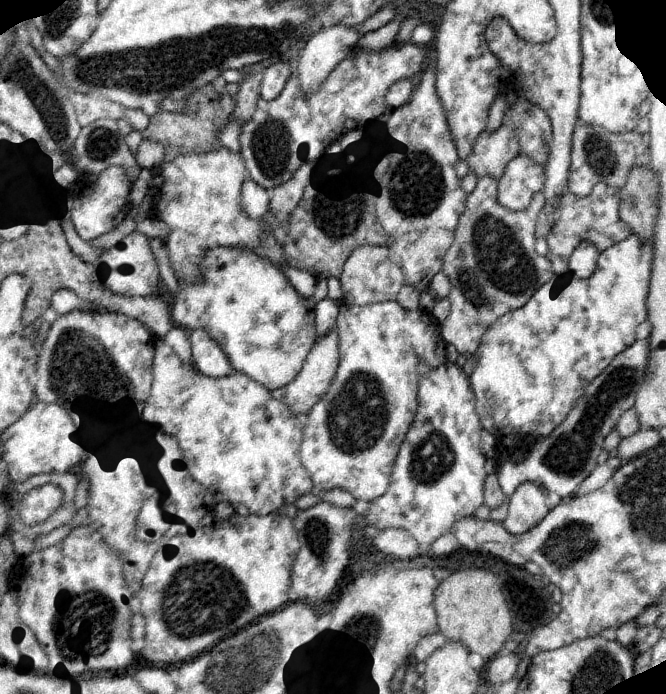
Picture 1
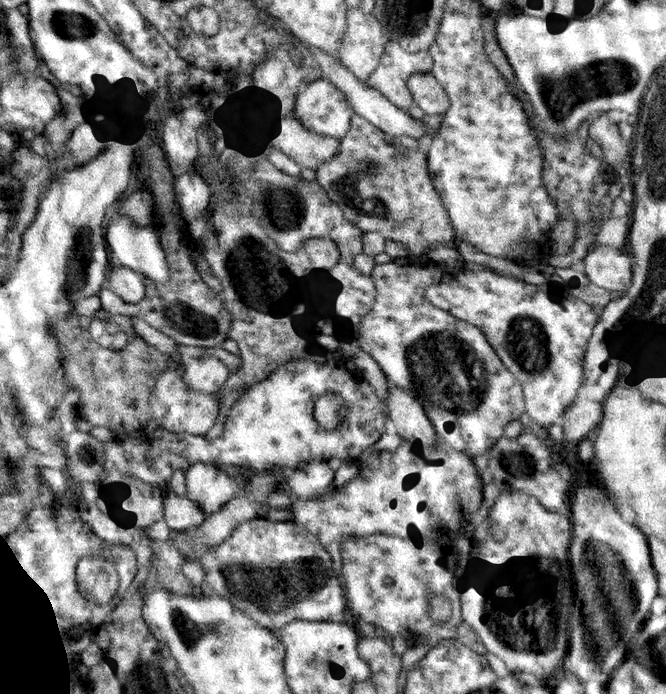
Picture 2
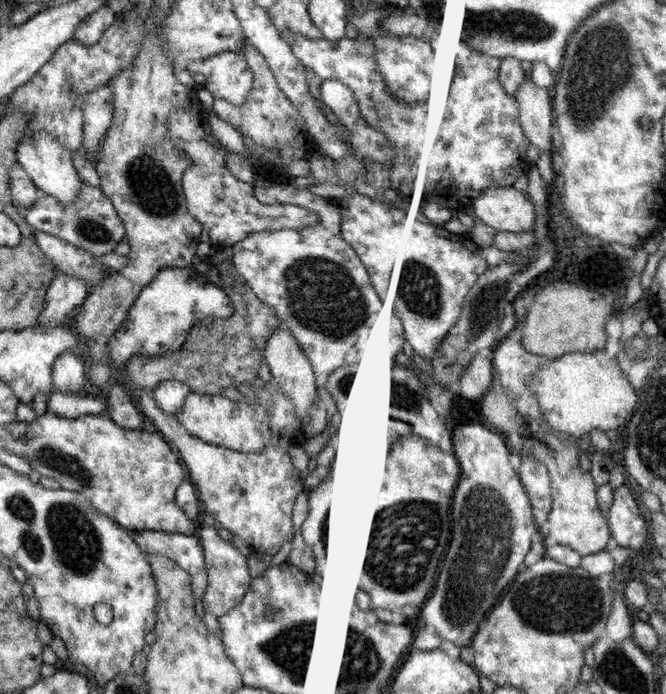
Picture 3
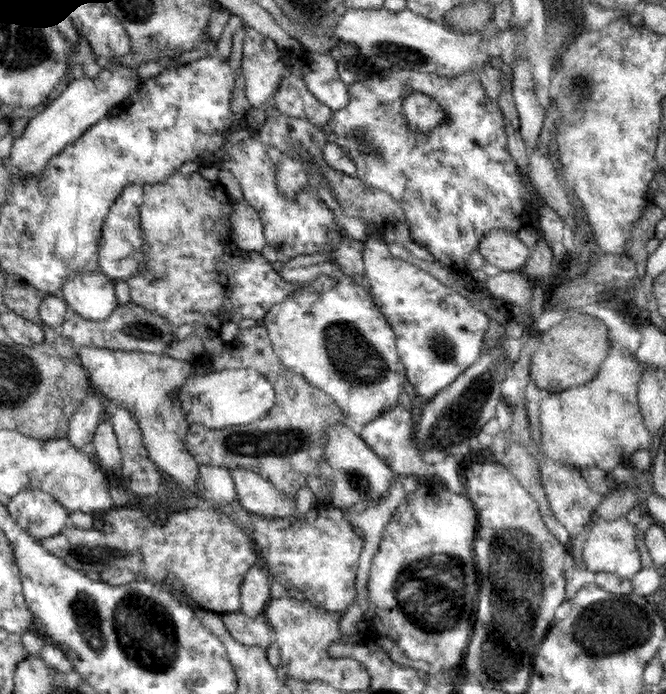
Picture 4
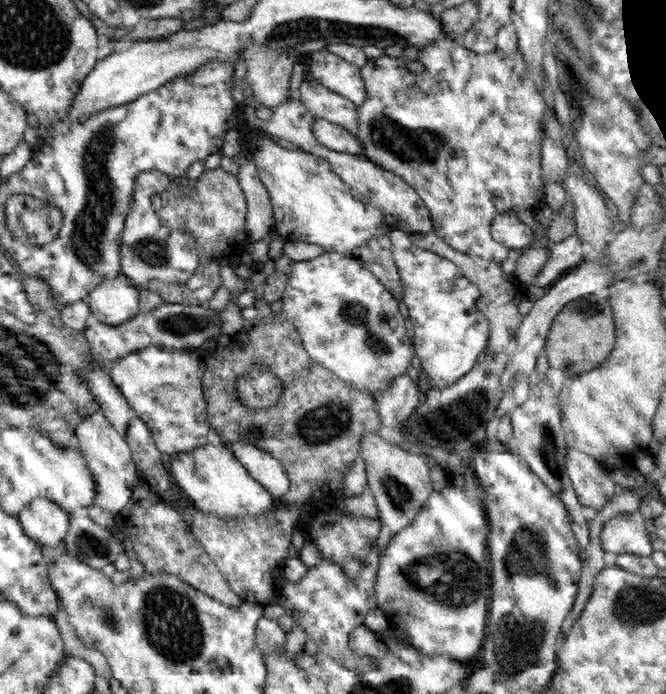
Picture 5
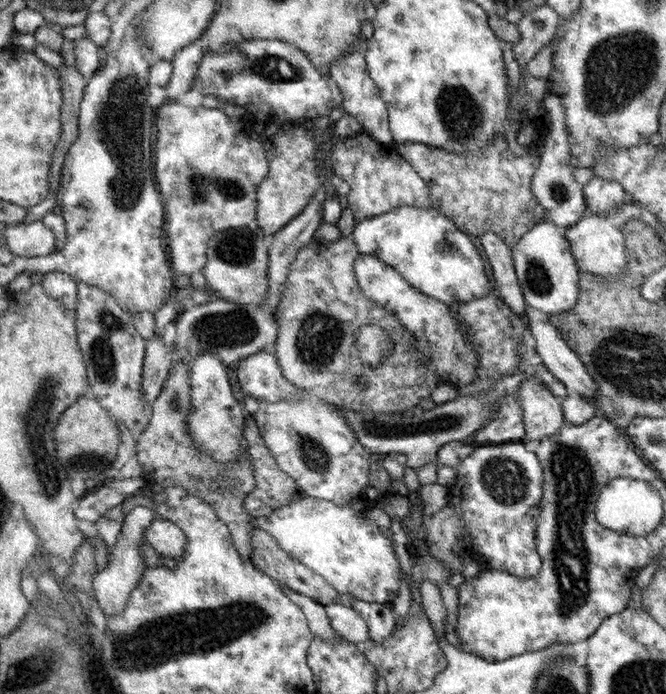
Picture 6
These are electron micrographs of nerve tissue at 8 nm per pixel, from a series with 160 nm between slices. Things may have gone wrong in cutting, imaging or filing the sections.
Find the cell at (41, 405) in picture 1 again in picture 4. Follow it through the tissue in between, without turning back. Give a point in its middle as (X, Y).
(255, 631)

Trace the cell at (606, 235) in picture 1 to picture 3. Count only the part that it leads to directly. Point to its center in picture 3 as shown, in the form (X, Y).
(291, 14)

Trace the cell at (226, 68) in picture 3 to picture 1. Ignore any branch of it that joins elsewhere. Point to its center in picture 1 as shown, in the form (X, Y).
(490, 154)

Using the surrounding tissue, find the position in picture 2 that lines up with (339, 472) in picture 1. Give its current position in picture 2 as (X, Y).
(492, 419)

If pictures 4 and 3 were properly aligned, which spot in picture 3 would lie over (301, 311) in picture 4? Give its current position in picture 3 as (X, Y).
(277, 240)

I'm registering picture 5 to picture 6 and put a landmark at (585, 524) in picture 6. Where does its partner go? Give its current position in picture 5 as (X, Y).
(78, 209)

